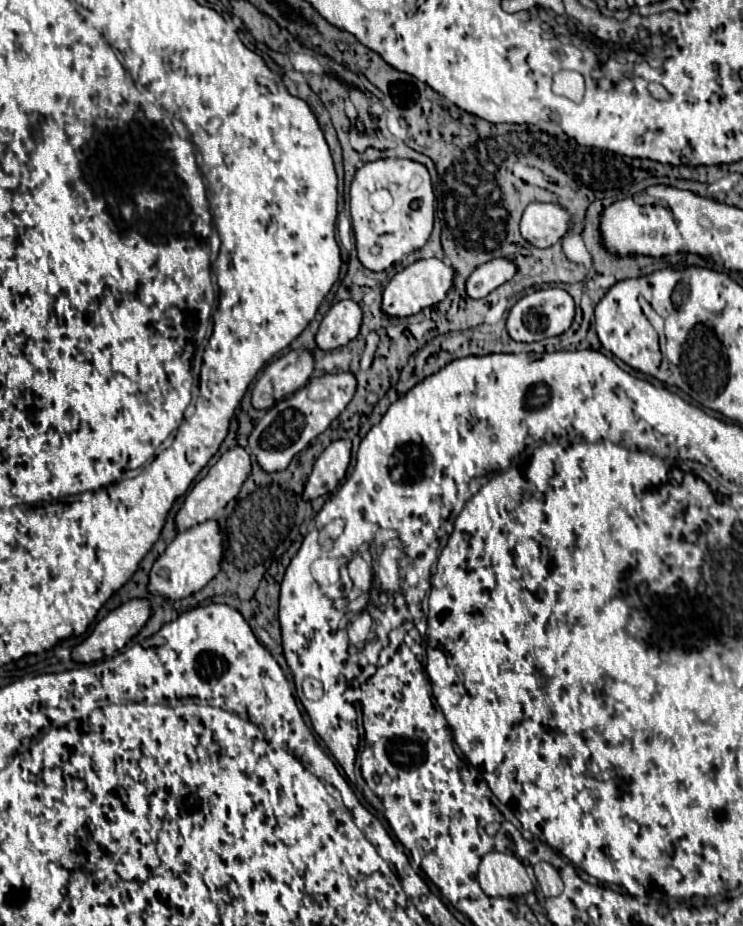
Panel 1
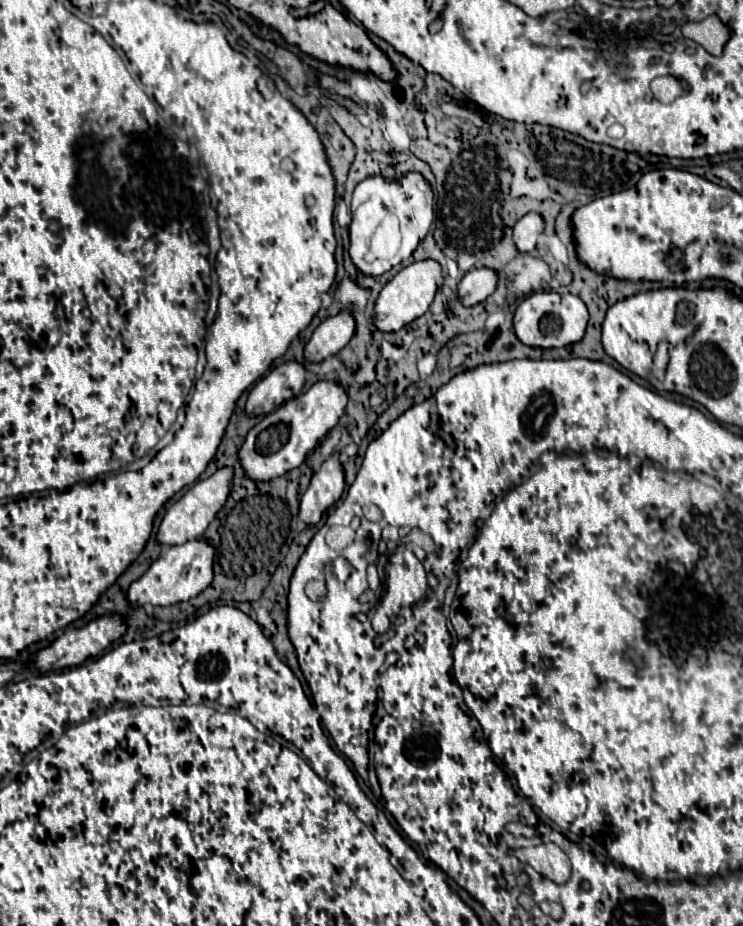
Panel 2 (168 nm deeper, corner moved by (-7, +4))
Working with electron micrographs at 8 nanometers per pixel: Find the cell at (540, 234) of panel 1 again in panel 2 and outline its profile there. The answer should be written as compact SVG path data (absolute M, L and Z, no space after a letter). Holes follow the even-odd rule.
M537 212L525 214L513 228L513 240L517 250L521 252L531 252L537 246L537 236L543 234L545 230L545 220Z

